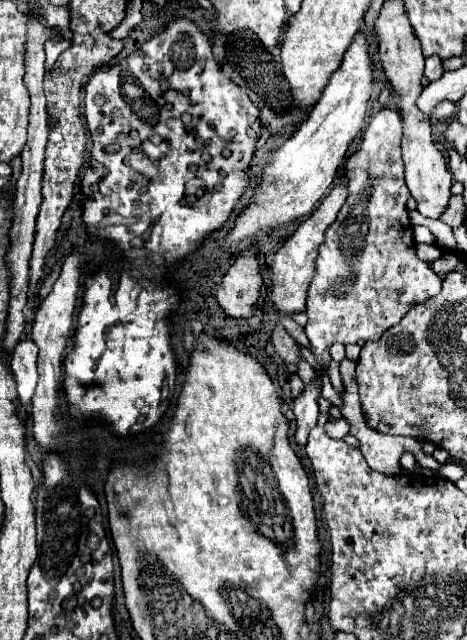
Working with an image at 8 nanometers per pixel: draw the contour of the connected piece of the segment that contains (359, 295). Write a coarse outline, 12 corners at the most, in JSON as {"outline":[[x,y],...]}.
{"outline":[[401,111],[345,161],[305,331],[379,341],[441,279],[415,255]]}

